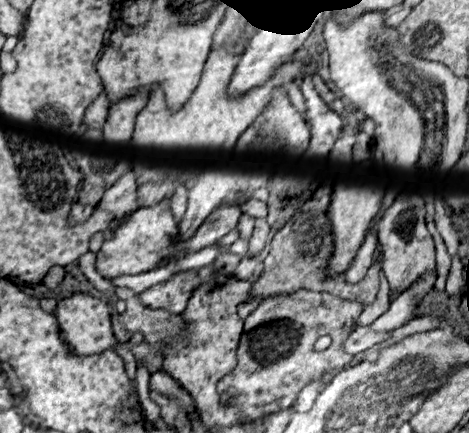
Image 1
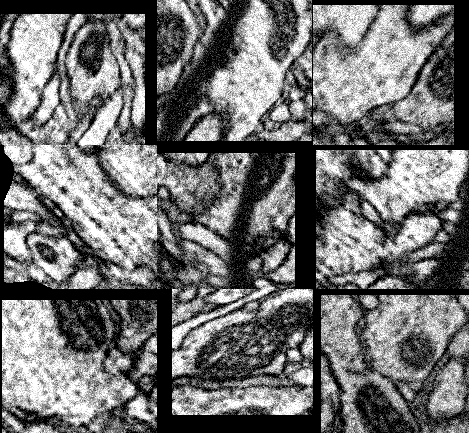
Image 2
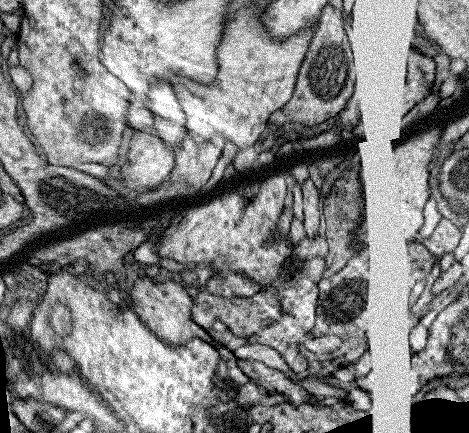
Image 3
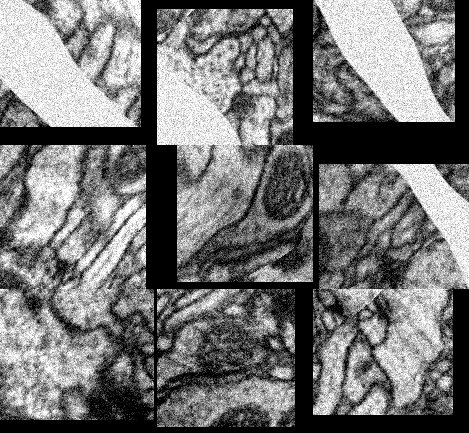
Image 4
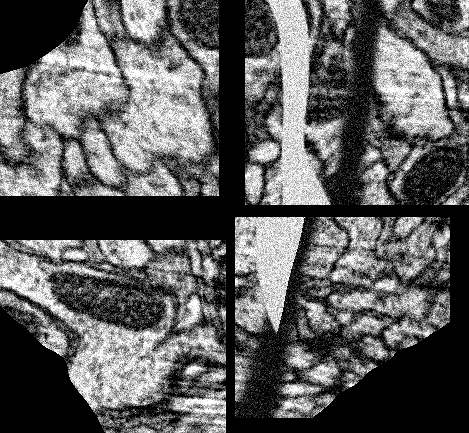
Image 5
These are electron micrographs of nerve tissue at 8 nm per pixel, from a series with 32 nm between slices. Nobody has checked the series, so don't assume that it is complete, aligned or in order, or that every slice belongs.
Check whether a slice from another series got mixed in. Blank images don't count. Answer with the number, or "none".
none

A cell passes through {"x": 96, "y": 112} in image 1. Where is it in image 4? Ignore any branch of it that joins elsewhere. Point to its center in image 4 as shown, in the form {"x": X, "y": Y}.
{"x": 74, "y": 48}

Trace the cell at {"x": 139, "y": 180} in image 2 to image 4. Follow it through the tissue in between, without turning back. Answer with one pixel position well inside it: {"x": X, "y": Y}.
{"x": 88, "y": 300}

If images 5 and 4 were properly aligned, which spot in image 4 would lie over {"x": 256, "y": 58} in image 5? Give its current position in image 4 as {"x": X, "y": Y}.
{"x": 264, "y": 213}

